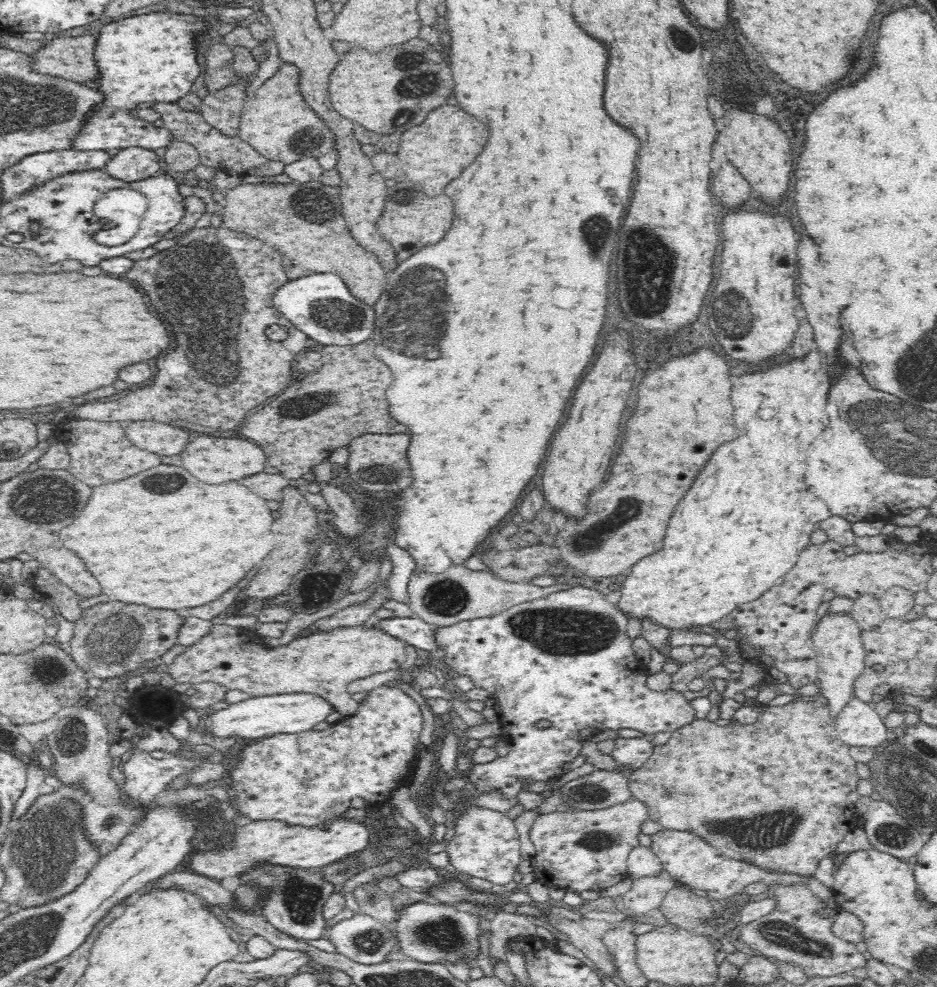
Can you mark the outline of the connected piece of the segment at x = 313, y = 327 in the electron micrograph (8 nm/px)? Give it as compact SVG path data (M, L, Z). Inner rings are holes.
M309 273L289 280L275 292L272 304L309 338L324 345L360 344L374 334L375 309L352 296L343 278L336 273Z

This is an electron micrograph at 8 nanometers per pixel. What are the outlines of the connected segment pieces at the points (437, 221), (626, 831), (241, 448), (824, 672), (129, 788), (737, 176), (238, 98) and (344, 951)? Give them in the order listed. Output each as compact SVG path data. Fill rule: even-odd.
M436 196L436 198L424 198L422 202L410 202L410 204L396 204L392 200L386 202L386 210L382 212L378 220L380 234L388 240L396 250L396 260L402 262L424 248L426 244L436 244L442 240L442 236L450 230L454 218L454 206L448 196Z
M632 797L626 803L606 809L571 812L559 809L538 815L528 834L535 848L532 865L538 874L539 883L546 882L551 886L557 885L570 891L601 891L620 882L627 876L626 860L630 850L639 844L636 836L640 834L640 824L649 818L648 810L645 802Z
M194 434L179 455L181 466L194 478L208 484L222 484L230 480L239 481L244 476L258 474L264 470L267 462L262 447L244 437L231 439Z
M826 612L814 624L814 652L817 654L819 672L817 683L822 696L828 700L832 717L836 716L855 697L854 680L865 666L865 648L861 640L861 628L848 612Z
M132 751L120 760L120 768L126 777L123 792L132 803L150 808L155 796L195 766L196 760L181 755L156 759L150 752Z
M724 162L712 176L712 192L728 208L738 208L753 194L750 183L730 162Z
M247 84L228 86L216 94L207 94L201 100L200 115L226 137L239 134L240 112L244 108Z
M356 913L348 920L324 926L322 938L329 940L336 953L360 964L378 964L386 960L392 950L393 931L387 923Z

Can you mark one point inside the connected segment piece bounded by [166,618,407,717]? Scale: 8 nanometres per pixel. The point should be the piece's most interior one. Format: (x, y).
(323, 663)

